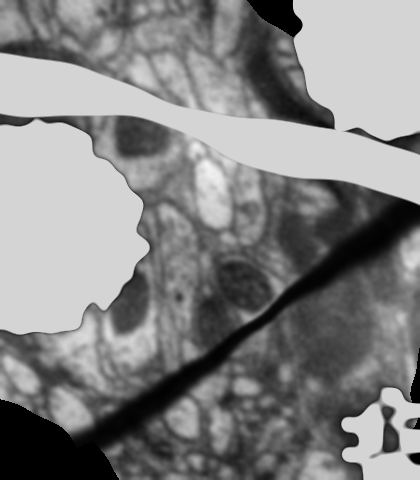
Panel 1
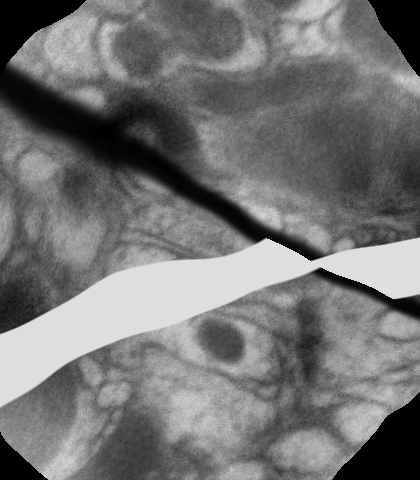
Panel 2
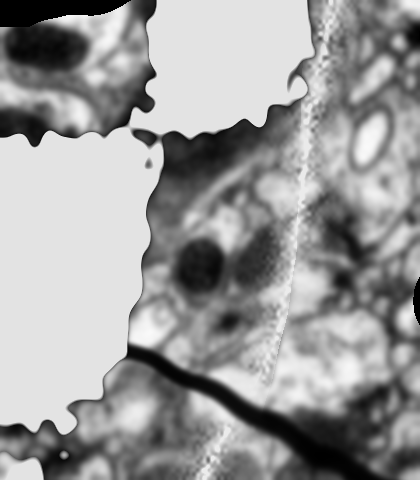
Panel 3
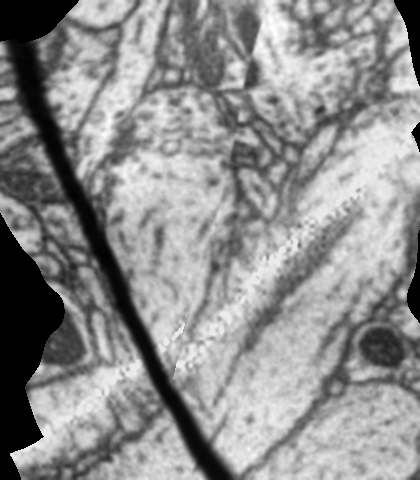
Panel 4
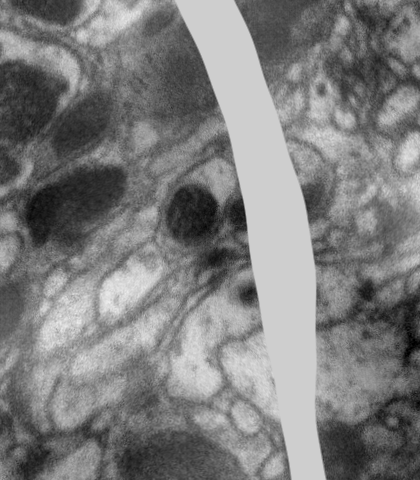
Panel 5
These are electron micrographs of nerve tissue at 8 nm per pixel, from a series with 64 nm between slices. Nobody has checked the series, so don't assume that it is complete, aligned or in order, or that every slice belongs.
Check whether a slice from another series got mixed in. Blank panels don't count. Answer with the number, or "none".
4

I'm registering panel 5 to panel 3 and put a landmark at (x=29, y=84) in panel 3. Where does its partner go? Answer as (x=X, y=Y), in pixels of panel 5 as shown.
(x=29, y=37)

